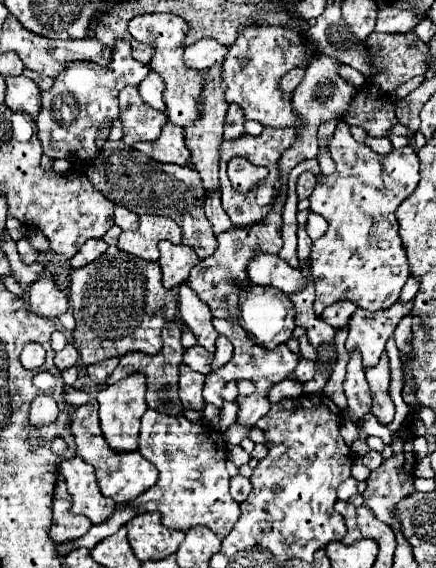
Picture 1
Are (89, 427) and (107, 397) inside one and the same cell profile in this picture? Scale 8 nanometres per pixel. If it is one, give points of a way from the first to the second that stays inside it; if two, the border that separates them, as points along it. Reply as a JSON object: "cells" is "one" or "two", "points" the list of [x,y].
{"cells":"two","points":[[95,399],[99,405],[99,422],[102,433],[108,445],[112,449],[123,452],[138,450]]}

